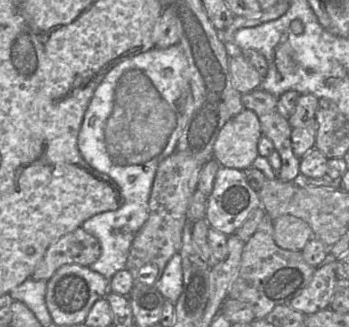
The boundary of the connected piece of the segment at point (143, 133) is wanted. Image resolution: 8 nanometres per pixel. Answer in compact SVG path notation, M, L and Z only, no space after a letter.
M176 44L172 45L166 49L153 48L146 52L142 52L137 55L133 55L125 58L117 65L115 65L104 77L101 83L98 85L94 94L90 100L87 110L84 114L83 122L78 134L78 149L80 151L83 159L95 170L108 175L111 177L121 189L123 196L123 204L115 211L107 211L98 213L86 221L83 222L81 228L88 232L89 234L96 237L100 243L100 255L99 257L91 263L88 267L100 274L102 274L107 279L110 279L116 272L122 270L126 266L128 252L131 243L134 239L135 234L144 224L144 222L149 217L149 197L152 189L152 184L156 175L157 168L159 164L168 156L173 154L177 148L178 140L184 130L186 124L186 115L184 115L185 106L187 104L188 98L190 96L190 85L188 76L188 63L181 50L181 48Z

